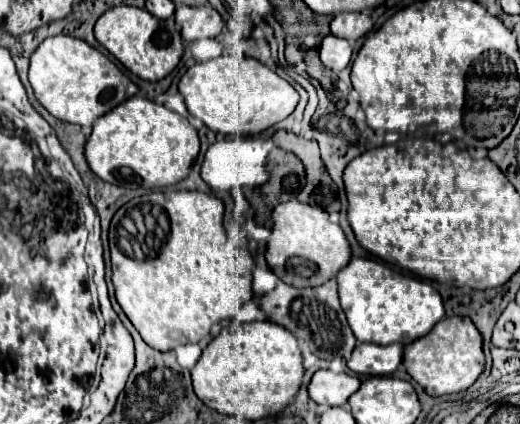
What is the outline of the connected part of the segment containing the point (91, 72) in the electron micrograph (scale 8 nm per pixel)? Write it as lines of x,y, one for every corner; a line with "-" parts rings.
58,34
46,38
30,58
28,80
40,104
58,120
92,128
94,120
138,92
138,86
86,40

